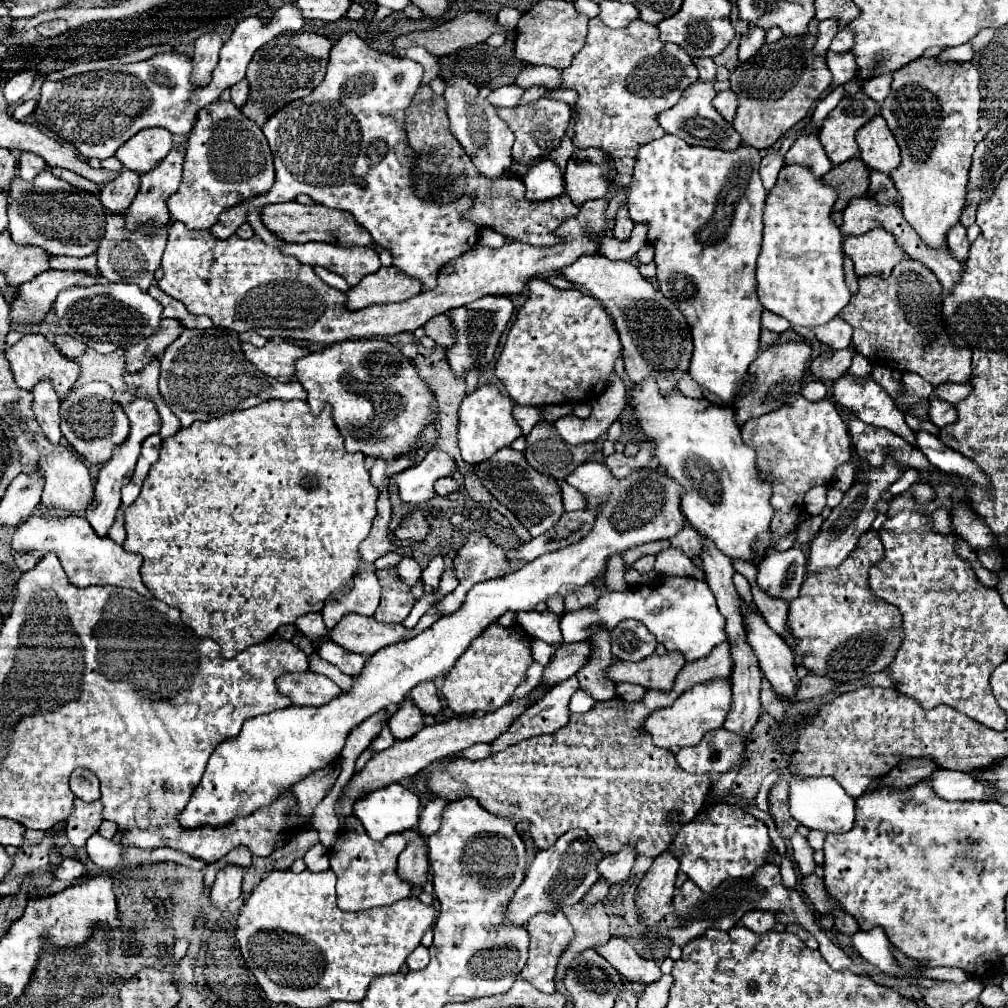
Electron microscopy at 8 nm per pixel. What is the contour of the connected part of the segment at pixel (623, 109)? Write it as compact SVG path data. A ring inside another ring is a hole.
M590 18L588 28L590 30L584 48L580 50L580 54L576 54L570 68L562 70L562 82L558 86L562 90L574 90L578 94L578 100L572 104L572 108L576 110L574 146L600 148L612 158L618 174L632 174L638 148L666 134L658 124L658 114L672 108L680 100L682 92L698 80L698 70L692 58L680 46L662 42L658 38L658 28L644 20L634 20L626 28L612 30L604 26L600 18Z

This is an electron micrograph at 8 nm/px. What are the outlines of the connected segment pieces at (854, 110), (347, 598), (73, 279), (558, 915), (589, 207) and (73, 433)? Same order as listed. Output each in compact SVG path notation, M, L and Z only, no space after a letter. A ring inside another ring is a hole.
M862 92L840 100L840 104L822 122L818 134L826 150L826 156L830 158L832 164L842 164L858 156L860 150L854 140L856 130L864 126L864 122L872 120L876 114L880 114L878 104Z
M372 570L358 572L350 592L336 592L326 602L322 616L328 630L332 630L340 618L348 612L358 612L362 616L372 616L380 602L380 586Z
M46 270L44 274L38 274L32 282L24 282L18 286L18 298L10 304L10 316L12 324L16 322L28 322L30 326L44 320L44 316L50 312L56 296L60 290L70 286L92 286L98 284L98 276L84 274L80 270Z
M556 910L556 912L540 912L540 914L536 914L534 918L528 920L526 930L530 932L530 958L528 958L526 966L522 968L520 976L524 980L528 980L536 990L552 994L556 990L554 988L554 970L556 970L556 964L558 964L560 954L566 948L566 944L574 938L572 926L566 920L566 916L560 910Z
M588 200L584 206L580 206L580 214L574 218L568 218L562 222L562 226L556 230L560 238L564 238L562 244L548 246L548 248L536 248L522 242L506 242L500 250L492 250L488 246L474 246L464 256L450 262L446 268L442 268L438 276L438 286L434 290L424 290L410 300L398 302L398 304L374 304L362 310L348 310L346 306L346 294L330 288L324 284L308 264L300 264L296 258L290 258L282 254L278 246L268 246L258 238L256 234L248 240L238 238L232 234L226 240L218 240L210 234L210 230L188 230L182 222L174 222L168 228L168 240L162 256L162 272L164 276L158 280L158 288L172 296L174 300L180 300L188 312L192 314L206 314L214 326L234 332L248 332L256 330L260 336L272 340L272 338L284 338L284 340L310 340L320 344L336 344L340 340L358 340L358 338L374 338L374 336L392 336L400 332L414 332L416 328L424 326L432 316L444 314L452 308L470 304L486 294L500 294L500 296L512 296L522 292L530 276L538 274L556 274L562 268L576 262L582 254L596 254L598 252L598 236L604 234L606 220L604 210L608 202L606 200ZM586 230L592 232L592 238L586 236Z
M90 382L72 388L60 404L62 434L70 446L90 464L104 464L112 456L112 450L128 436L130 422L122 406L114 400L114 390L106 382Z

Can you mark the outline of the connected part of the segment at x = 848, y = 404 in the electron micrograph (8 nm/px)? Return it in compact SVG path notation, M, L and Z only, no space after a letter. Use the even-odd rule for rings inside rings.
M848 372L838 378L834 384L832 384L832 398L844 406L846 410L850 410L856 418L860 418L862 422L866 424L872 424L872 426L880 426L880 428L888 428L892 430L894 434L902 436L904 440L908 442L914 442L914 432L908 428L908 424L904 422L904 414L894 406L894 400L890 398L890 394L872 380L872 376L868 378L848 378Z

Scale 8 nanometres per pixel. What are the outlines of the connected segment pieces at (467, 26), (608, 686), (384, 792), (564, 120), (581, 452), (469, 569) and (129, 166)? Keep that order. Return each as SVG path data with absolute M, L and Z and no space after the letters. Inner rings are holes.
M466 12L434 30L398 36L394 40L394 46L396 48L424 46L434 56L448 56L454 50L486 42L486 38L496 30L498 30L498 22L488 14Z
M600 630L594 636L590 636L590 640L592 640L592 658L588 660L584 670L576 674L580 680L580 690L584 690L594 700L614 698L616 686L612 684L610 678L606 678L606 670L614 662L610 654L610 632Z
M390 784L380 790L372 790L372 792L364 794L364 798L358 798L354 804L354 814L358 816L358 820L366 828L368 836L372 840L380 842L388 834L396 834L396 832L404 832L404 830L414 828L418 822L418 808L420 808L420 800L416 794L402 788L400 784Z
M540 98L536 102L524 104L524 106L500 108L498 114L500 114L500 118L504 118L508 122L508 126L512 128L512 132L516 136L514 146L512 146L514 160L518 160L520 164L532 164L534 160L544 158L550 150L560 146L560 140L566 134L572 110L570 110L570 106L566 102L550 100L550 98Z
M538 422L532 432L526 436L526 458L536 458L536 470L544 468L546 458L546 474L556 480L564 480L576 466L584 464L594 452L594 444L568 444L560 438L556 428L550 422Z
M472 534L457 551L453 570L459 581L458 590L468 592L478 582L508 574L506 552L500 546L494 546L486 536Z
M148 128L140 130L140 134L132 136L120 150L114 154L126 170L136 170L146 174L154 170L162 158L172 150L172 134L164 128Z

